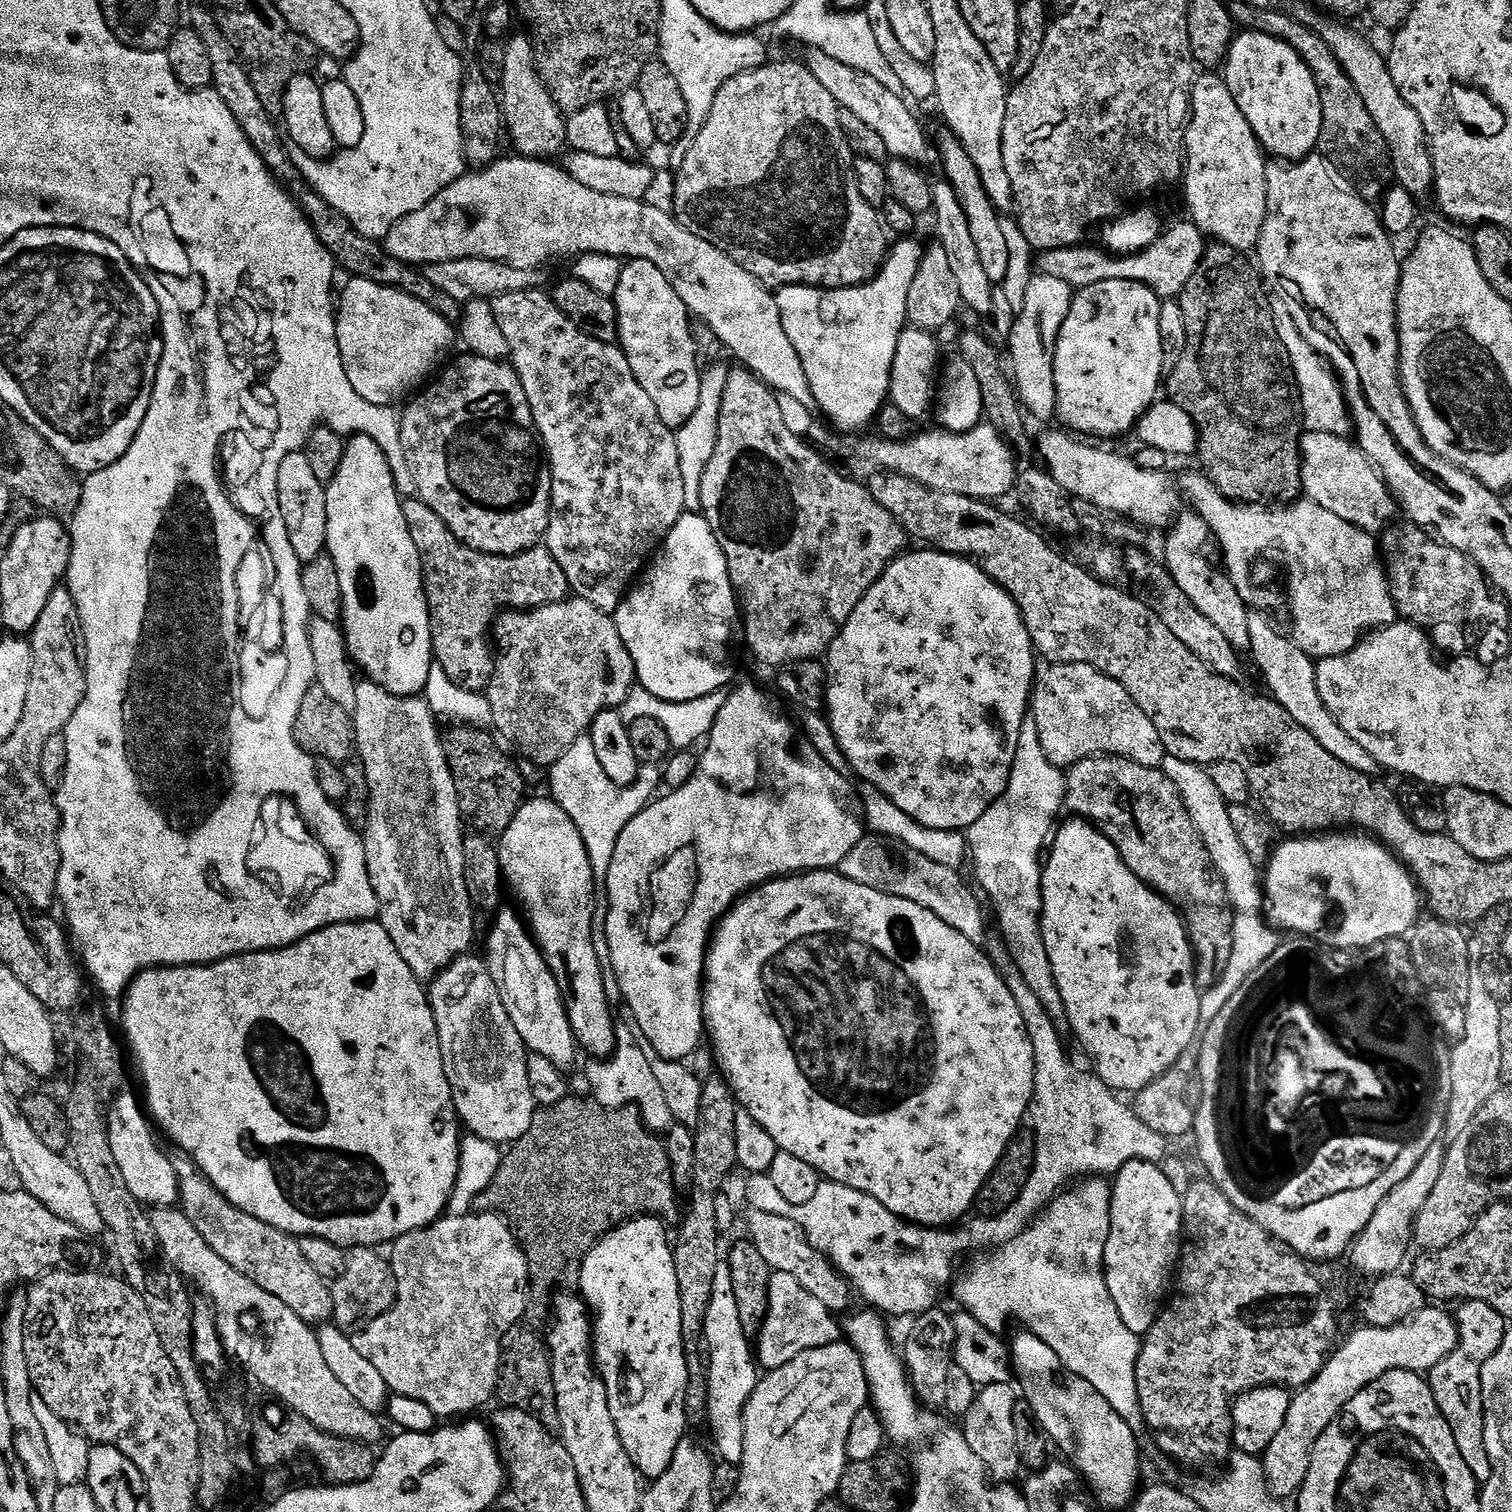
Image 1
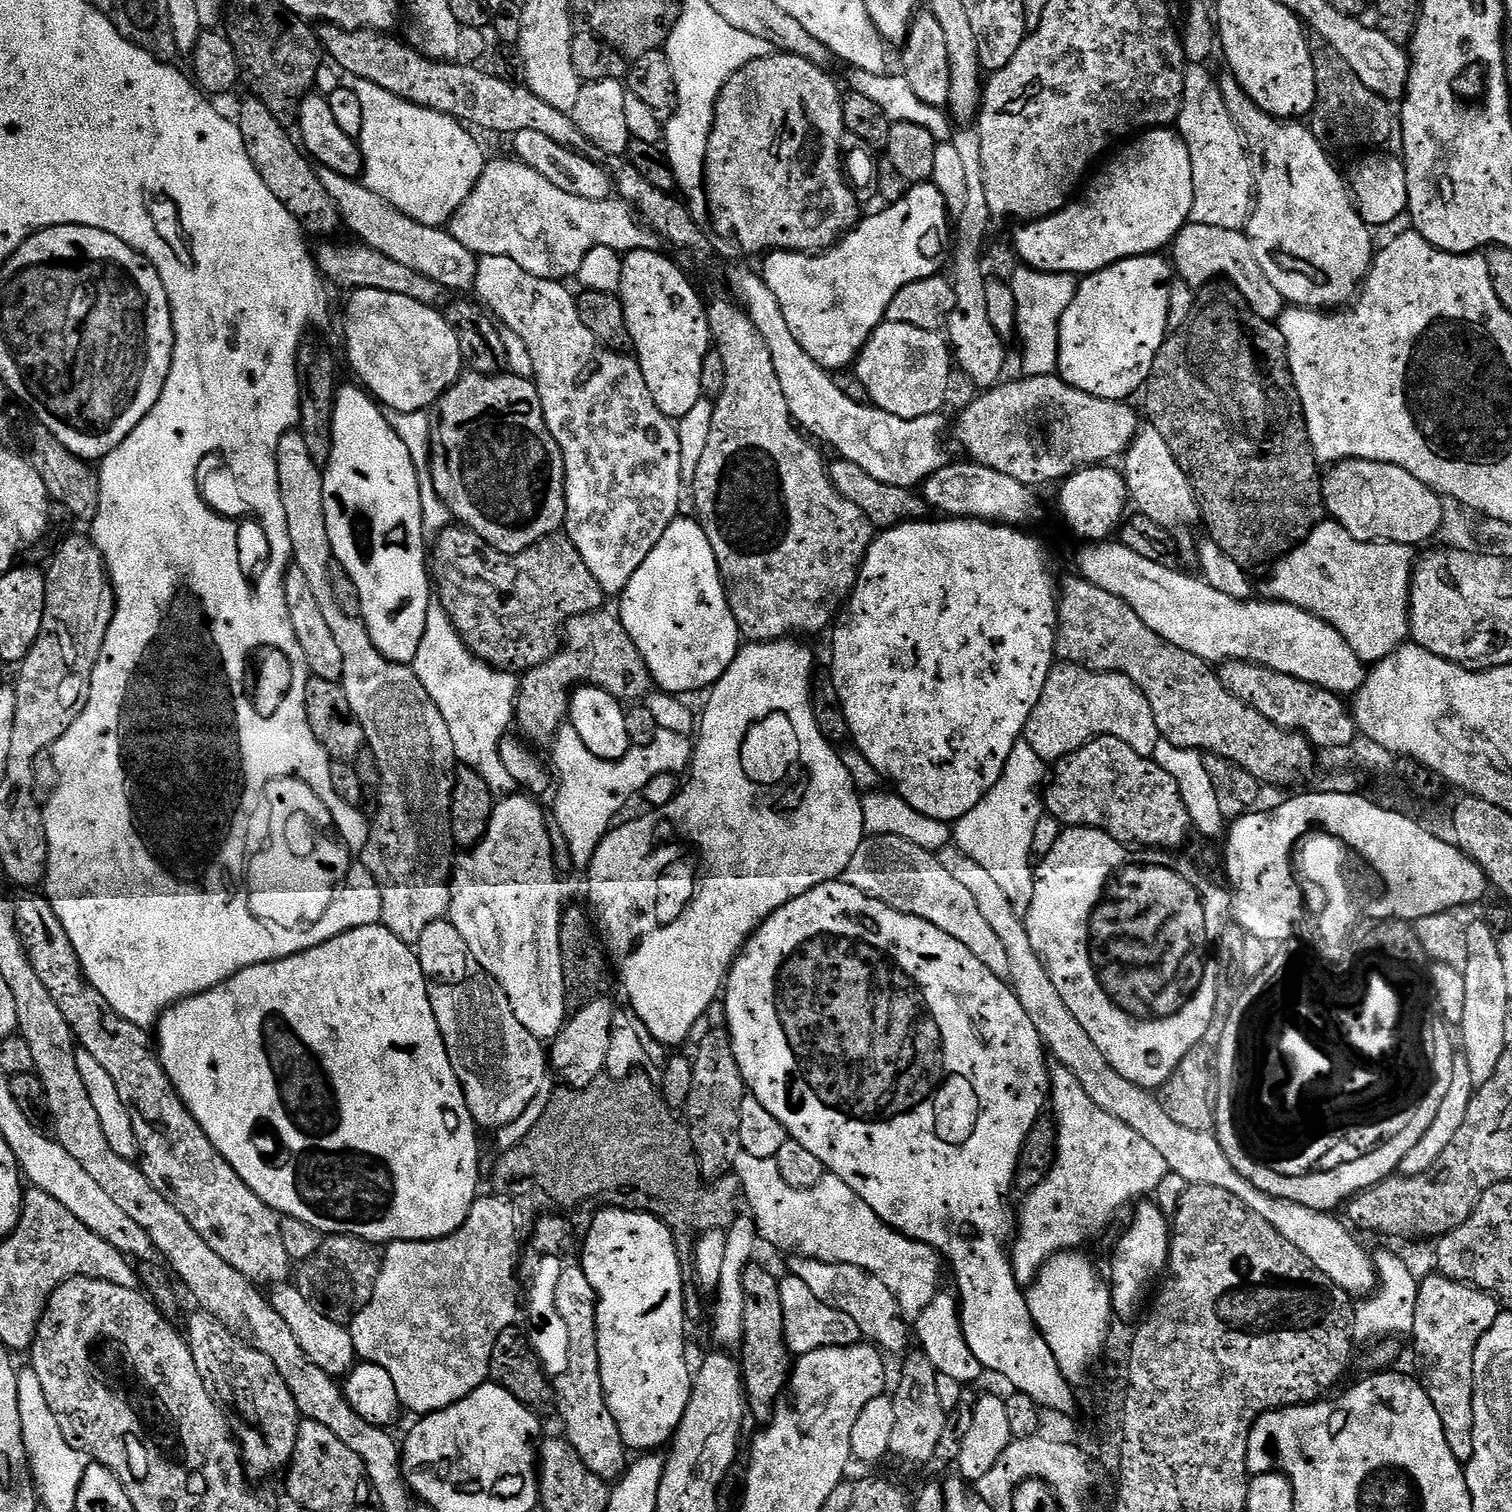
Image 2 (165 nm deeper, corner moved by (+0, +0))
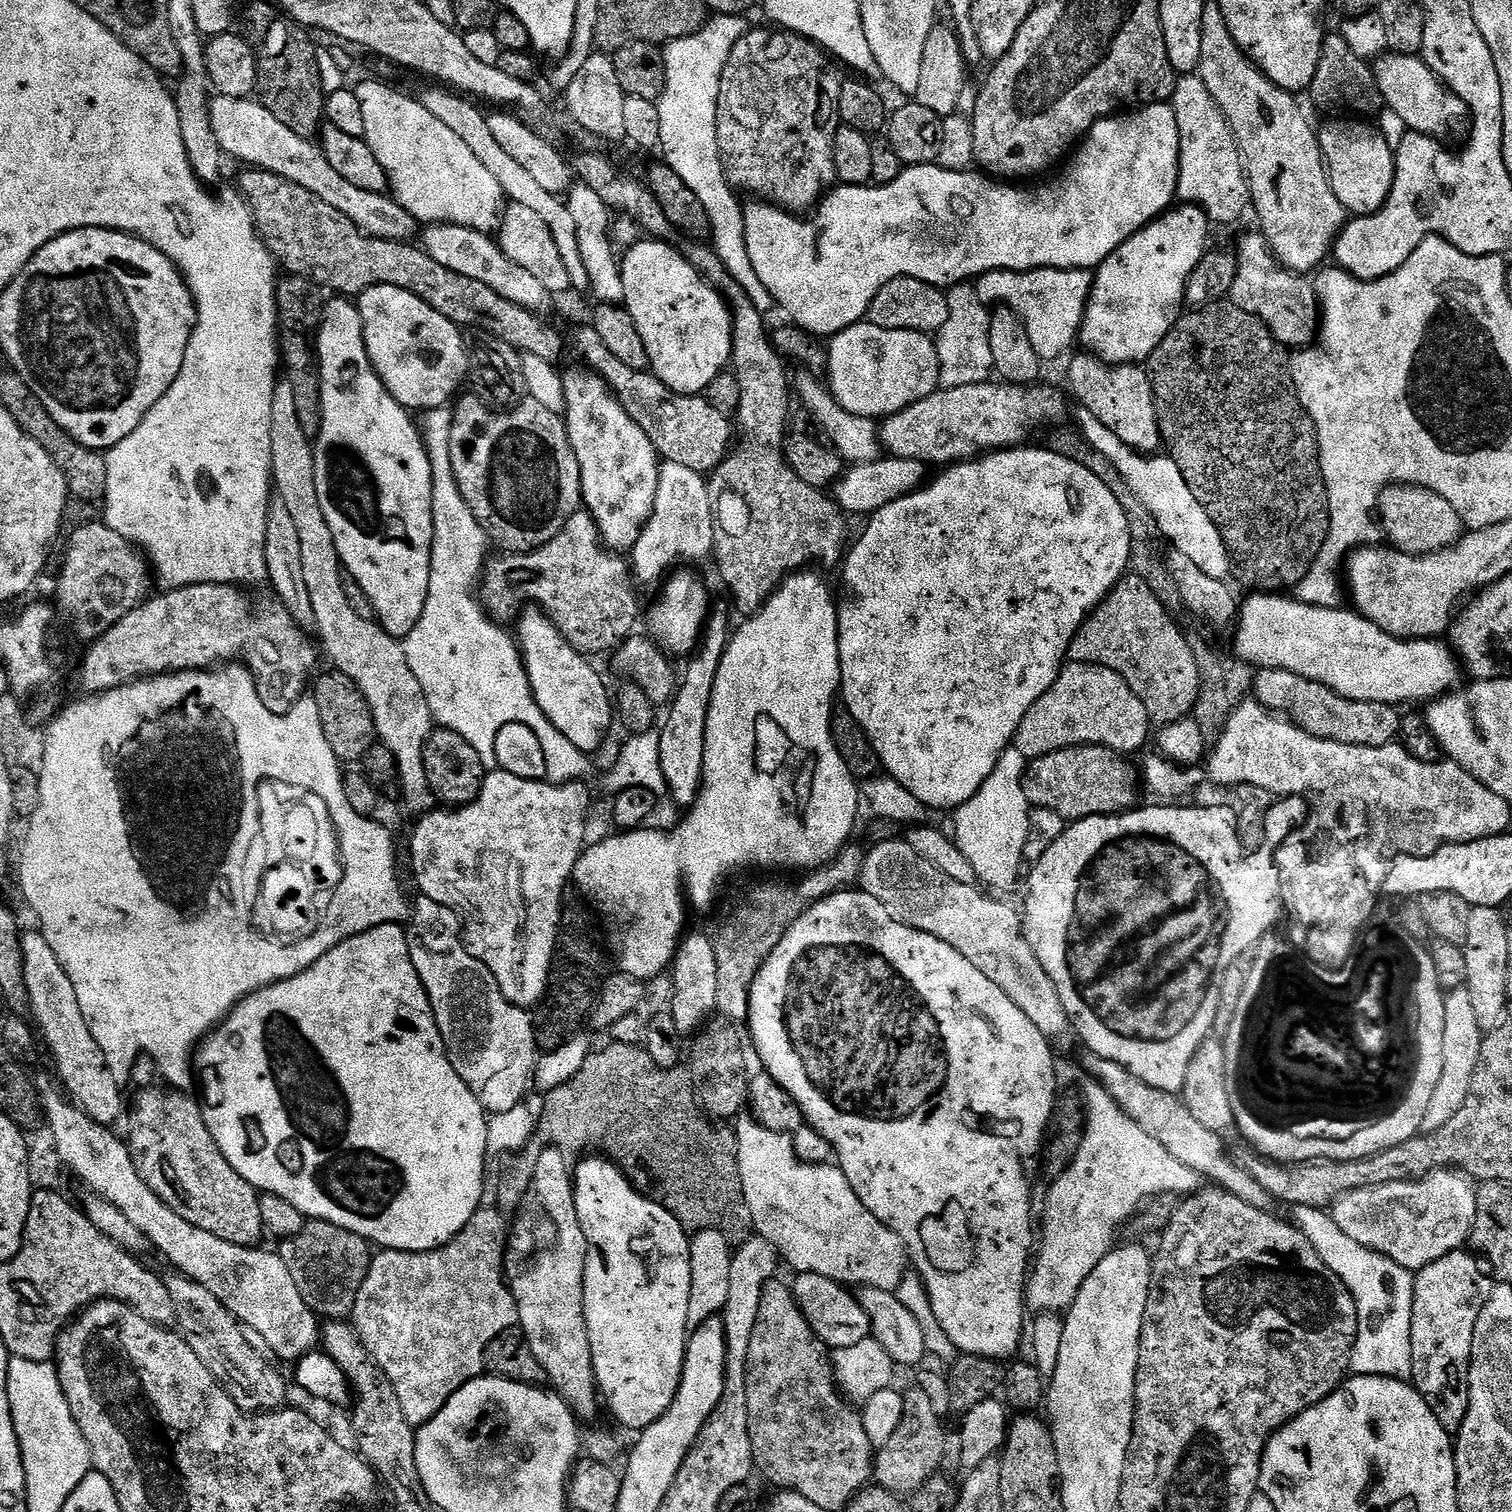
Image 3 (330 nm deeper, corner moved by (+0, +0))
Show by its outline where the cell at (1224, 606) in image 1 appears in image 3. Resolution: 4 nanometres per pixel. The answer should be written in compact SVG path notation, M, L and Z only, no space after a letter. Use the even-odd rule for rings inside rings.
M1091 354L1073 355L1067 361L1068 384L1076 395L1076 404L1090 410L1106 430L1112 430L1136 452L1156 454L1161 451L1160 427L1154 406L1150 378L1143 367L1134 364L1103 364ZM1076 356L1076 357L1075 357ZM1073 359L1073 360L1072 360ZM1072 360L1072 361L1071 361Z

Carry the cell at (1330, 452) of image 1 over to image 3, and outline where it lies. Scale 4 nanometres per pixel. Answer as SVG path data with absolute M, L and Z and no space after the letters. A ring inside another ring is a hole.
M1395 484L1385 488L1380 493L1378 524L1386 537L1387 543L1395 551L1405 552L1411 556L1429 556L1432 552L1440 552L1444 548L1449 548L1460 539L1465 531L1464 523L1460 521L1458 510L1454 510L1454 506L1450 506L1450 502L1446 502L1446 498L1442 498L1425 488L1414 488L1409 484Z

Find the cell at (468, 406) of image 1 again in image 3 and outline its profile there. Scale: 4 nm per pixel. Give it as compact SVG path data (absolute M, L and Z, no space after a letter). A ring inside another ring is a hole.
M471 394L464 395L461 395L459 399L455 401L454 407L452 408L454 430L452 431L452 441L450 442L450 458L454 462L454 478L458 482L458 490L462 490L462 498L466 502L466 506L470 506L474 518L478 518L482 530L486 530L489 541L491 541L495 547L497 544L500 550L508 554L527 554L529 552L535 552L537 548L548 544L550 538L554 538L558 535L566 526L566 522L570 522L570 518L576 512L581 511L582 508L578 458L574 458L574 450L570 446L568 427L564 425L563 419L561 419L557 413L546 410L546 406L541 406L539 402L534 402L530 398L525 398L518 407L511 410L493 410L487 408L477 396Z

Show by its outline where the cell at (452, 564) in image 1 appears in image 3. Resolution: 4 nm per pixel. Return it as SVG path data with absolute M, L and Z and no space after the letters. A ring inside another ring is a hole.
M578 511L571 518L570 522L566 522L566 526L554 538L550 538L548 544L544 544L541 548L537 548L535 552L527 554L500 554L500 557L489 559L487 561L483 577L478 589L479 599L484 605L484 611L488 613L491 619L497 622L505 622L504 620L515 621L521 615L522 609L525 606L535 606L539 611L543 612L549 620L552 621L554 627L566 638L566 642L574 650L584 653L589 658L596 658L599 652L611 653L613 650L620 647L625 639L633 635L636 624L636 619L640 616L640 600L636 597L637 585L634 583L634 573L630 567L629 561L623 555L617 554L604 546L604 541L600 538L600 531L594 522L594 518L586 511Z

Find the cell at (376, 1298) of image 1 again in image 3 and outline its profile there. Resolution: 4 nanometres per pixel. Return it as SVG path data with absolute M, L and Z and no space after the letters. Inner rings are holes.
M308 1220L298 1235L279 1241L278 1251L282 1262L286 1262L286 1270L294 1277L298 1294L302 1294L306 1306L310 1306L317 1317L328 1320L351 1317L358 1290L362 1290L362 1282L366 1282L368 1267L372 1264L374 1252L369 1241L325 1220Z

